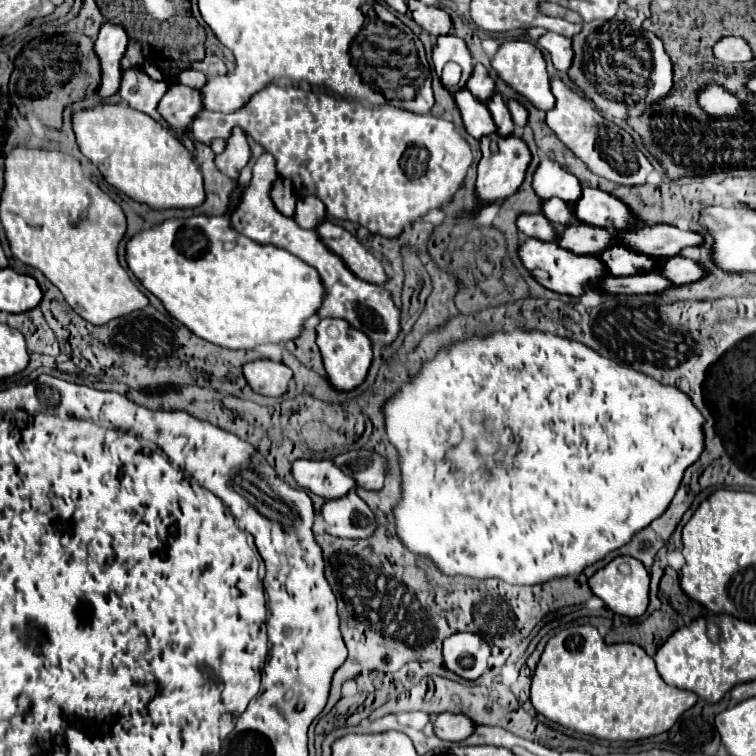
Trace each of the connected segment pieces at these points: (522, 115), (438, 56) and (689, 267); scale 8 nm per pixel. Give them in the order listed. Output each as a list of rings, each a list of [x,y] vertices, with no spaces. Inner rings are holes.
[[[508,100],[508,110],[512,114],[512,122],[516,124],[516,128],[524,128],[526,126],[526,118],[528,118],[526,108],[520,106],[516,100]]]
[[[454,34],[437,38],[432,60],[438,66],[444,66],[446,62],[458,62],[462,66],[462,80],[460,80],[458,88],[466,86],[466,82],[468,82],[468,78],[472,76],[472,70],[474,70],[466,42],[462,38],[458,38],[458,36],[454,36]]]
[[[680,256],[660,260],[656,272],[660,276],[668,278],[676,286],[678,284],[688,284],[692,280],[700,280],[704,276],[704,270],[694,260],[686,260],[686,258],[680,258]]]

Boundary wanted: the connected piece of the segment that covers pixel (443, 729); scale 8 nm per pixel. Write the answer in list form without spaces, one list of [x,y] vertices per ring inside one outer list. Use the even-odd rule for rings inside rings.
[[[444,712],[444,714],[438,714],[434,720],[436,736],[442,740],[452,740],[452,742],[466,740],[468,736],[472,736],[474,728],[476,728],[476,724],[464,714]]]

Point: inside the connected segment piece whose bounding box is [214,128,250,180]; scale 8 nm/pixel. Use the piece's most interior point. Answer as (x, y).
(231, 161)

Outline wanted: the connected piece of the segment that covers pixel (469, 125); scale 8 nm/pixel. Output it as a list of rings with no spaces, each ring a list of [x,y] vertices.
[[[466,88],[456,92],[454,98],[456,98],[456,104],[460,108],[460,114],[462,114],[462,120],[464,120],[468,134],[472,134],[476,140],[480,140],[480,138],[496,132],[496,124],[490,116],[488,108],[484,104],[480,104]]]

